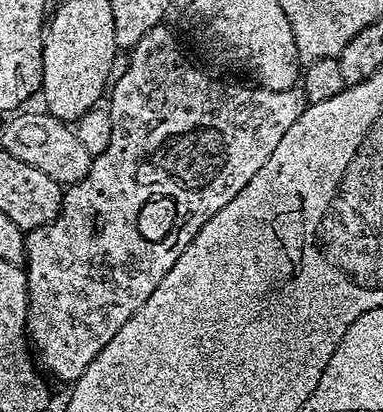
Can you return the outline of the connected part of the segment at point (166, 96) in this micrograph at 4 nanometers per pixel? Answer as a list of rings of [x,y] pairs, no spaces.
[[[156,26],[148,29],[146,34],[138,40],[134,45],[133,51],[130,53],[131,61],[127,64],[127,69],[123,73],[114,77],[113,83],[109,88],[109,100],[111,96],[111,104],[109,103],[109,111],[111,113],[111,133],[109,134],[109,144],[105,146],[105,150],[100,153],[99,156],[92,159],[91,165],[89,166],[88,173],[83,178],[76,181],[75,184],[70,185],[62,193],[59,202],[59,214],[50,223],[43,224],[40,228],[32,228],[26,233],[25,241],[27,243],[27,250],[25,253],[25,273],[27,276],[27,334],[29,337],[29,343],[33,349],[34,359],[37,361],[38,367],[42,369],[44,373],[56,376],[59,380],[67,380],[66,382],[74,382],[76,378],[85,370],[85,366],[89,366],[89,362],[93,362],[93,358],[97,356],[105,346],[105,342],[109,342],[109,338],[113,338],[113,334],[117,334],[117,330],[121,330],[121,326],[125,324],[127,319],[131,317],[139,307],[144,304],[149,298],[149,294],[153,294],[153,290],[157,286],[157,282],[161,282],[161,278],[165,278],[165,274],[174,264],[177,262],[177,258],[183,252],[183,248],[190,242],[196,234],[201,230],[201,226],[205,221],[208,220],[213,214],[217,214],[217,210],[221,210],[227,203],[234,198],[240,190],[248,184],[253,178],[253,174],[257,174],[257,170],[261,170],[263,161],[269,158],[269,154],[277,146],[277,142],[281,142],[281,138],[287,132],[287,128],[293,124],[295,119],[299,117],[301,111],[301,96],[295,88],[285,89],[269,89],[261,88],[258,86],[252,86],[250,83],[247,84],[230,84],[227,80],[214,80],[207,72],[202,72],[195,64],[190,64],[187,61],[185,53],[179,49],[179,40],[170,32],[169,29],[163,28],[164,26]]]

